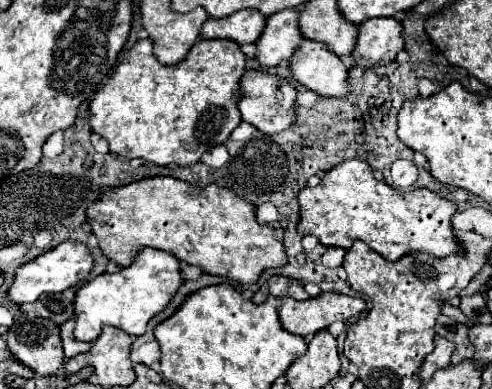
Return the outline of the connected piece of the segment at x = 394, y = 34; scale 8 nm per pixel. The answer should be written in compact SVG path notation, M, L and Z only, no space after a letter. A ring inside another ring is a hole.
M396 18L364 20L358 30L360 30L358 42L356 42L356 48L352 52L356 66L372 68L372 66L378 66L378 64L388 64L388 62L396 60L396 54L400 50L404 50L404 28L402 28L402 22L396 20Z

